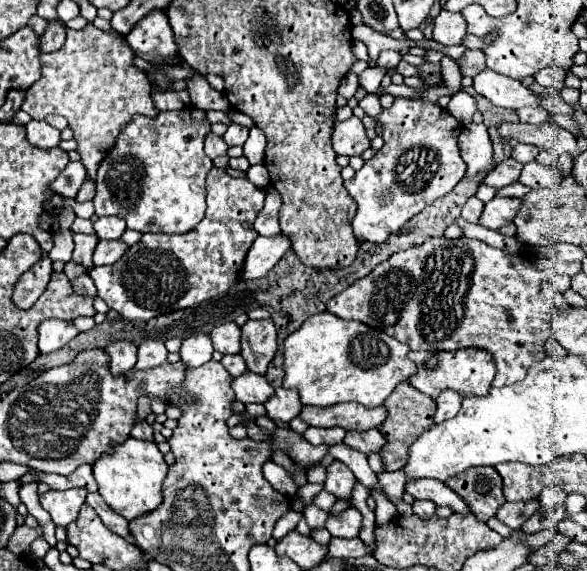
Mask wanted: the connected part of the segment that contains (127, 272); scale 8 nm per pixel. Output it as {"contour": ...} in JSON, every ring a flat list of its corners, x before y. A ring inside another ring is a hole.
{"contour":[[211,168,207,174,207,214,205,218,185,234,143,234,143,240,129,248,129,252,111,266,93,266,89,276,97,286,97,296,107,302,109,308,117,310,127,320,149,320,169,310,189,308,205,302,221,292,227,292,239,282,239,270,245,262,247,250,259,236,253,228,257,214,265,202,265,190,251,184,247,178,233,178,221,168]]}

